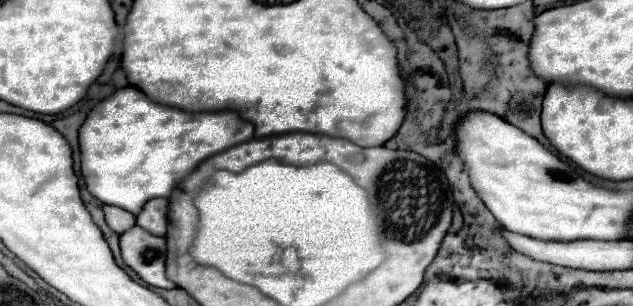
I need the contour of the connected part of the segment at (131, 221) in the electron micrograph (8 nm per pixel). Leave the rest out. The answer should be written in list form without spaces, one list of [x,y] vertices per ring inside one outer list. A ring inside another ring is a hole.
[[[104,206],[102,208],[104,214],[106,214],[106,222],[108,226],[116,232],[116,234],[124,234],[128,232],[128,228],[136,226],[136,216],[122,210],[122,208],[116,208],[116,206]]]

